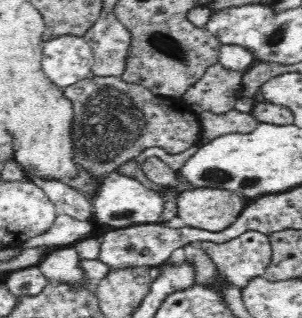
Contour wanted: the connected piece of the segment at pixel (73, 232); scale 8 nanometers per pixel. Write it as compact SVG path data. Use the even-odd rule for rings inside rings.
M60 213L58 219L50 226L45 234L22 242L22 248L31 247L70 247L84 235L88 235L95 224L86 221L78 221Z

